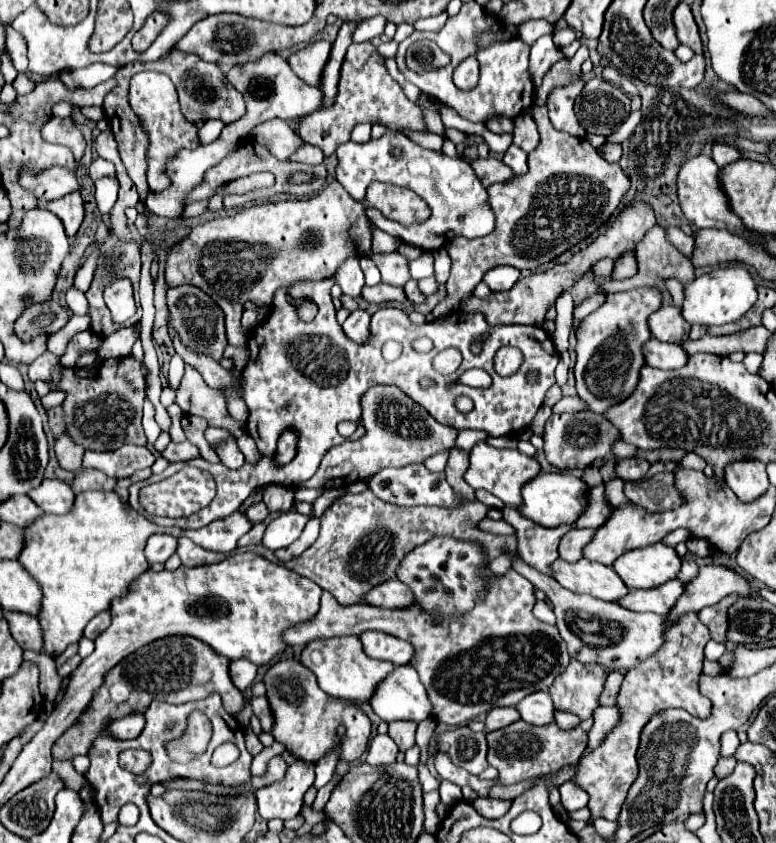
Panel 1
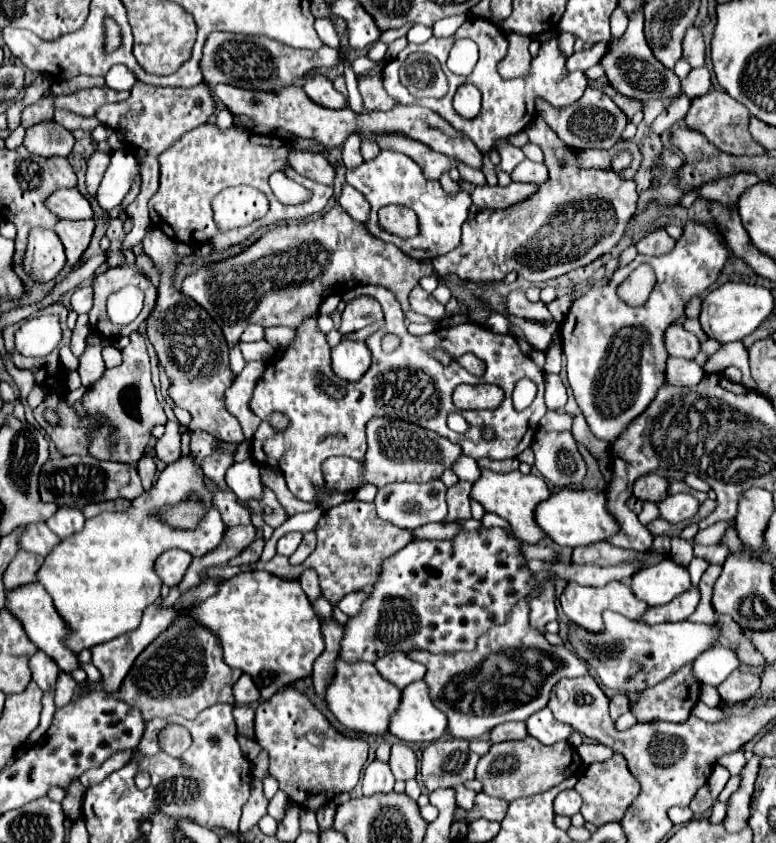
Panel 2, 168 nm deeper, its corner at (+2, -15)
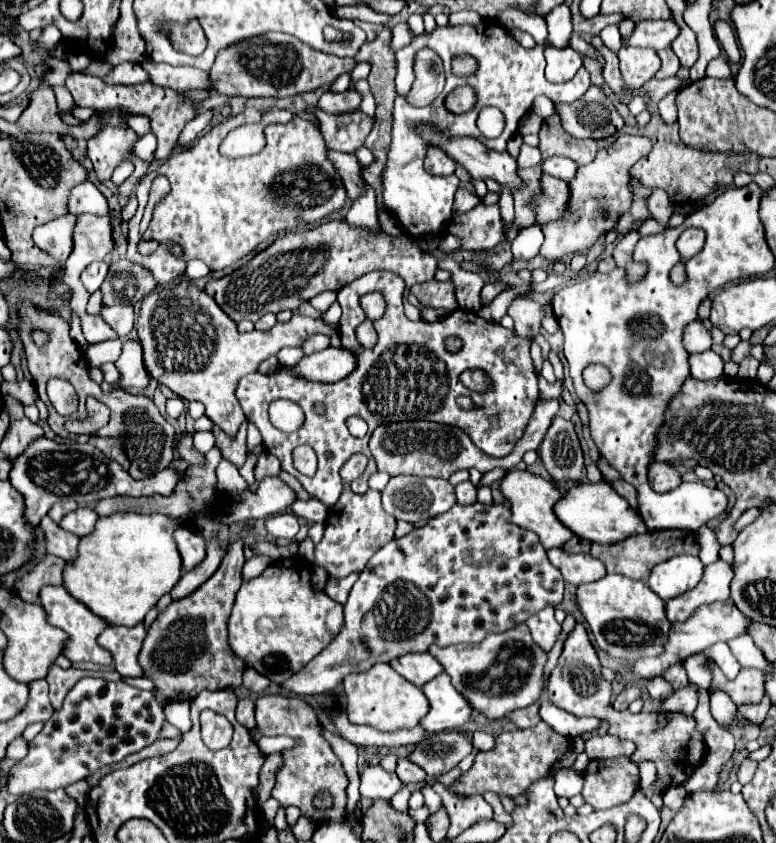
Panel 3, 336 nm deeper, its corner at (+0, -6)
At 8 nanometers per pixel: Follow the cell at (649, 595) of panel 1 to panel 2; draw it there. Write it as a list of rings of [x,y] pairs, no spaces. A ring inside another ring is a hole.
[[[689,588],[687,592],[683,592],[681,596],[673,598],[671,602],[661,606],[649,606],[649,610],[645,612],[643,620],[649,626],[659,626],[659,624],[669,624],[669,622],[683,622],[688,620],[689,614],[697,608],[699,604],[699,588]]]

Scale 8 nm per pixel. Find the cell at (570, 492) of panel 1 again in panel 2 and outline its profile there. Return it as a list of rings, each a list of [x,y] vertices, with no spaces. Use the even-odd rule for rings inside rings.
[[[567,488],[557,494],[551,494],[547,500],[543,500],[537,506],[535,520],[553,542],[567,548],[589,546],[595,542],[609,540],[609,536],[617,534],[617,522],[613,520],[613,514],[607,508],[607,496],[603,490],[583,490],[583,488],[569,490]]]

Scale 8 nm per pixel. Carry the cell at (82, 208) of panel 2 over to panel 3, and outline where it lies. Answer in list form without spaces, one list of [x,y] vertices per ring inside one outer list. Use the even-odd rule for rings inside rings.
[[[91,181],[75,185],[71,189],[67,205],[69,205],[69,213],[73,213],[73,215],[77,215],[77,213],[107,215],[107,201]]]

